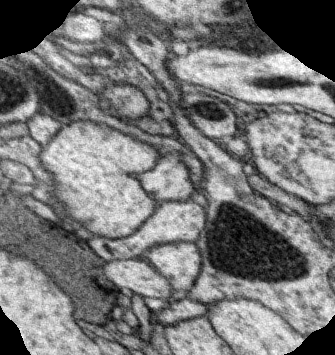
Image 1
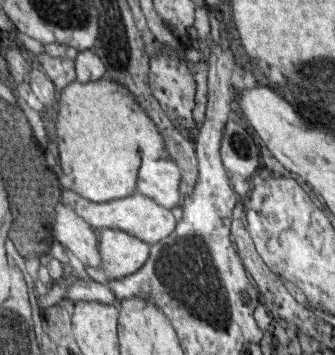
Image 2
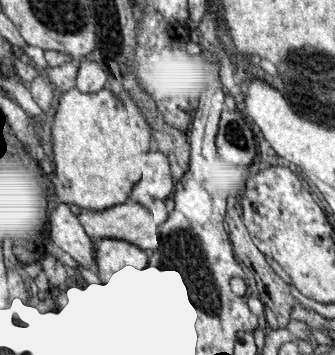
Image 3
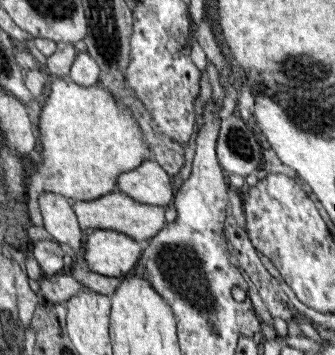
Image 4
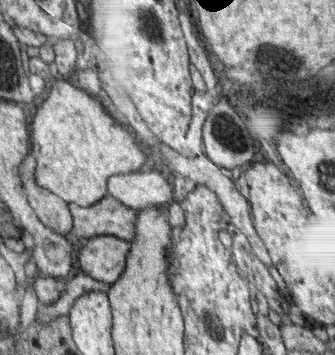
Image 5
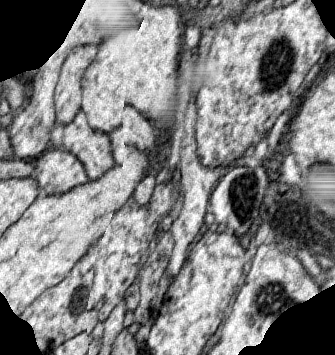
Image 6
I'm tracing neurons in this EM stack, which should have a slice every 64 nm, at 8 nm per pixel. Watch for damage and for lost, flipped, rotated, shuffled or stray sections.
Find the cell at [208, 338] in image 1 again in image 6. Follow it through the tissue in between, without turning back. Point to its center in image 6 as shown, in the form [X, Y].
[7, 201]

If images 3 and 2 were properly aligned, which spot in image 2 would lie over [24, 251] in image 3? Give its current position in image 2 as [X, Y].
[21, 242]

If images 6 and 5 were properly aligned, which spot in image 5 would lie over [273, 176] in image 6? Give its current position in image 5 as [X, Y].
[231, 96]

